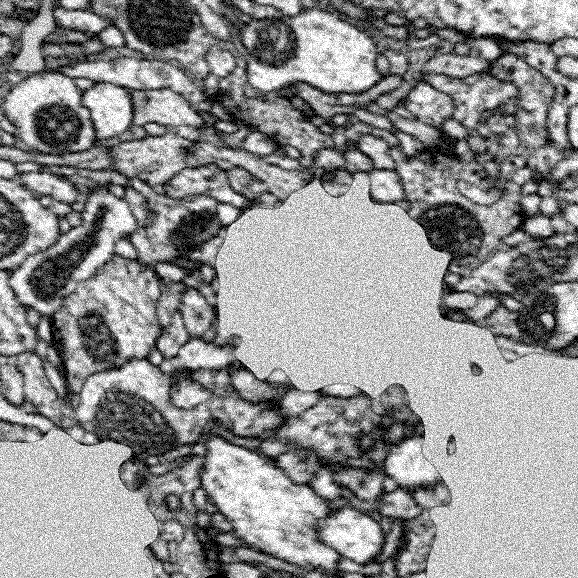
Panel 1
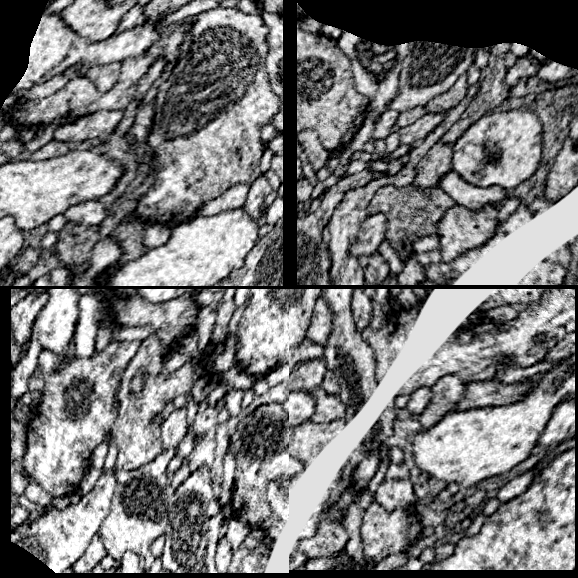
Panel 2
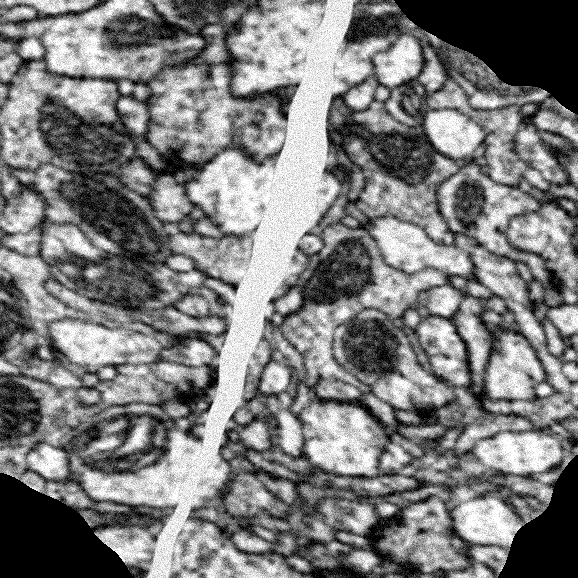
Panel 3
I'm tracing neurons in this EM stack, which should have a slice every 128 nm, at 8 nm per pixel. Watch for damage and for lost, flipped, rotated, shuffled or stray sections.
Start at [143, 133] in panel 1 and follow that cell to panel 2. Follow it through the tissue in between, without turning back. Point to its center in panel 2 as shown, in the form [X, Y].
[409, 210]

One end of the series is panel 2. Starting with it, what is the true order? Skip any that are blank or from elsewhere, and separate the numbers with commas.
2, 1, 3

